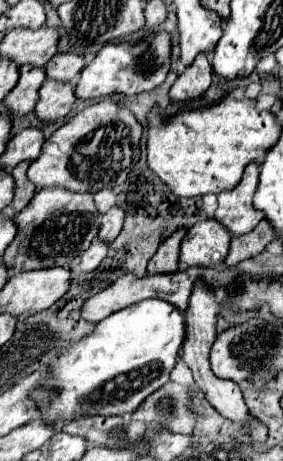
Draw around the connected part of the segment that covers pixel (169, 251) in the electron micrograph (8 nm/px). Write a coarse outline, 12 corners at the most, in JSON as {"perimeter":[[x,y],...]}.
{"perimeter":[[175,231],[149,261],[147,273],[179,271],[185,231]]}

